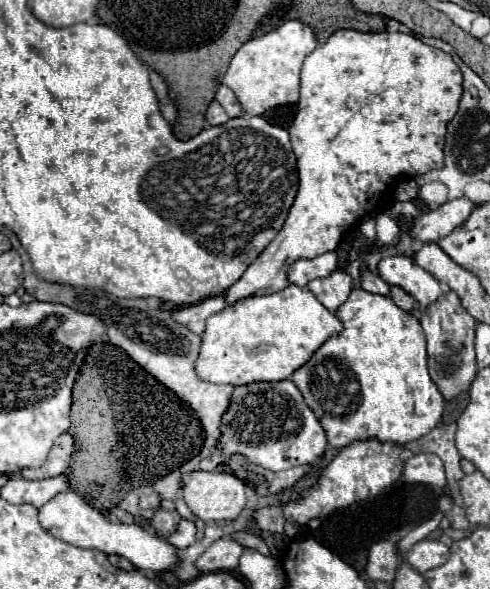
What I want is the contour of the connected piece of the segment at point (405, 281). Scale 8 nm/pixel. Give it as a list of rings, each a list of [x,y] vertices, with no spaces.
[[[408,256],[384,258],[378,264],[378,272],[388,284],[400,286],[410,296],[414,296],[422,306],[432,304],[444,294],[440,282]]]

